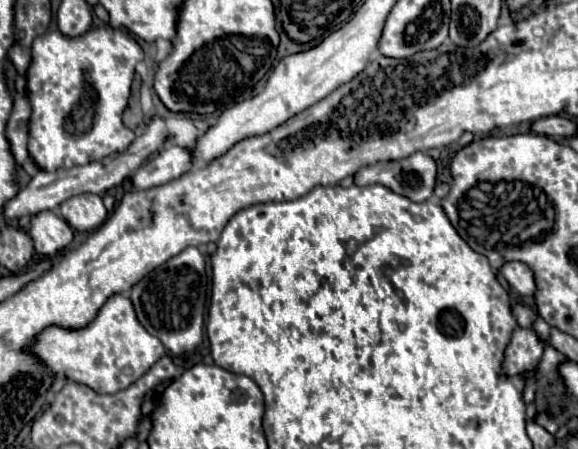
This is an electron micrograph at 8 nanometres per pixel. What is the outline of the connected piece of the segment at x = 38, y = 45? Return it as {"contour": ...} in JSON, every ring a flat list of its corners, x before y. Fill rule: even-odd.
{"contour":[[111,27,89,29,85,35,75,39,69,39,59,31,51,31,33,41,33,57,27,71,27,99,31,105,27,149,41,171,87,165,129,147,135,133,123,125,121,115,127,107,135,65,141,59,141,47,129,35]]}

